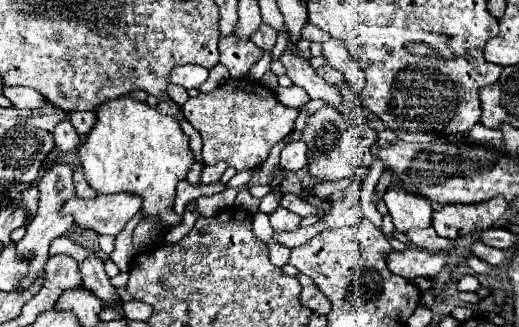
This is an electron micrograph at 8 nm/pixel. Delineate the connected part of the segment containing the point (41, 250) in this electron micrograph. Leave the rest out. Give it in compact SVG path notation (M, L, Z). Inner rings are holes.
M56 164L52 170L48 170L40 182L38 182L38 188L40 188L40 202L38 202L38 212L36 216L30 220L30 224L26 226L26 236L16 242L16 254L20 258L26 258L28 262L28 274L24 278L20 278L18 282L18 290L16 292L22 292L26 290L32 280L36 280L36 276L40 276L40 270L44 268L46 260L48 260L48 248L50 248L50 242L64 236L72 226L72 218L70 216L62 216L60 214L60 206L64 206L66 200L74 198L74 184L72 184L72 168L68 164Z

